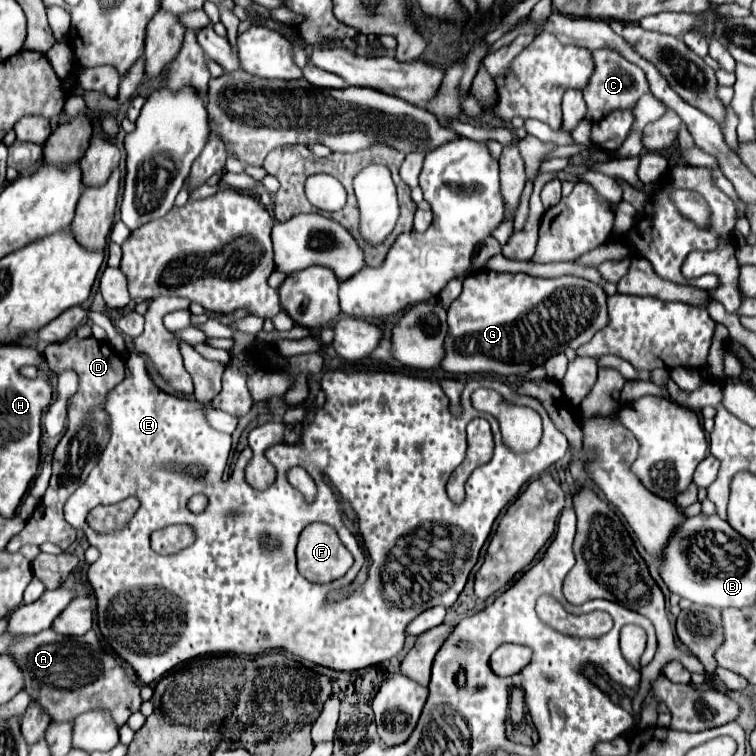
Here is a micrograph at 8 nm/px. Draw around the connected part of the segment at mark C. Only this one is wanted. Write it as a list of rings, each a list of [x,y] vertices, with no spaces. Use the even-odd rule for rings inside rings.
[[[610,49],[594,51],[594,63],[596,63],[594,75],[590,77],[588,87],[584,89],[584,99],[588,105],[588,113],[586,113],[588,121],[596,123],[604,115],[608,115],[608,111],[614,111],[614,109],[632,109],[636,107],[636,99],[640,99],[644,91],[650,91],[644,71],[632,65],[630,61],[626,61],[616,51],[610,51]]]

